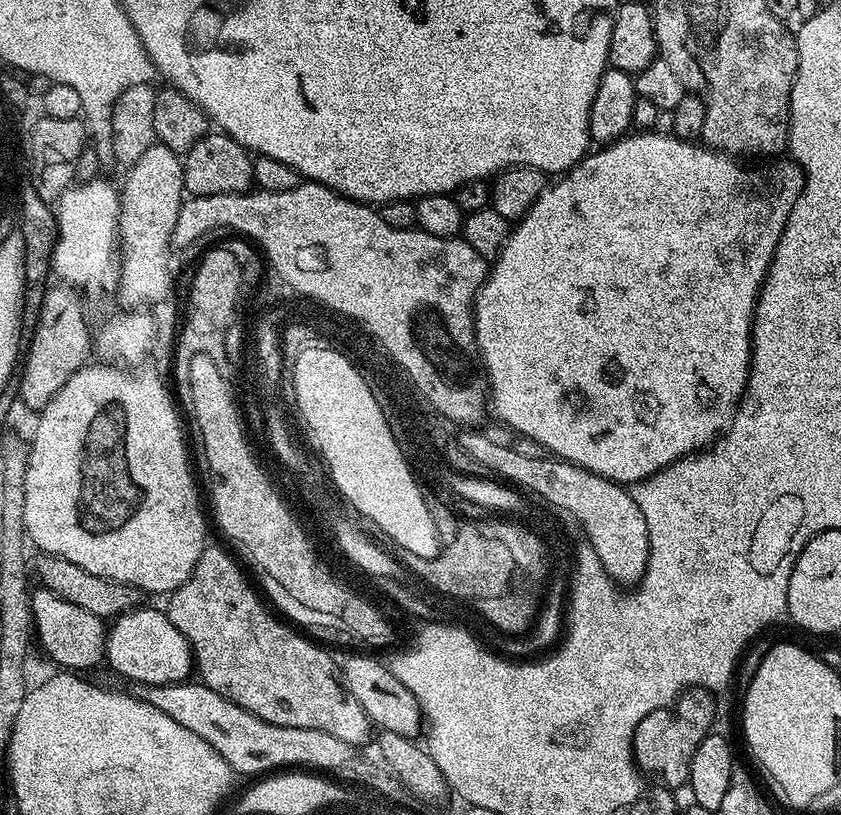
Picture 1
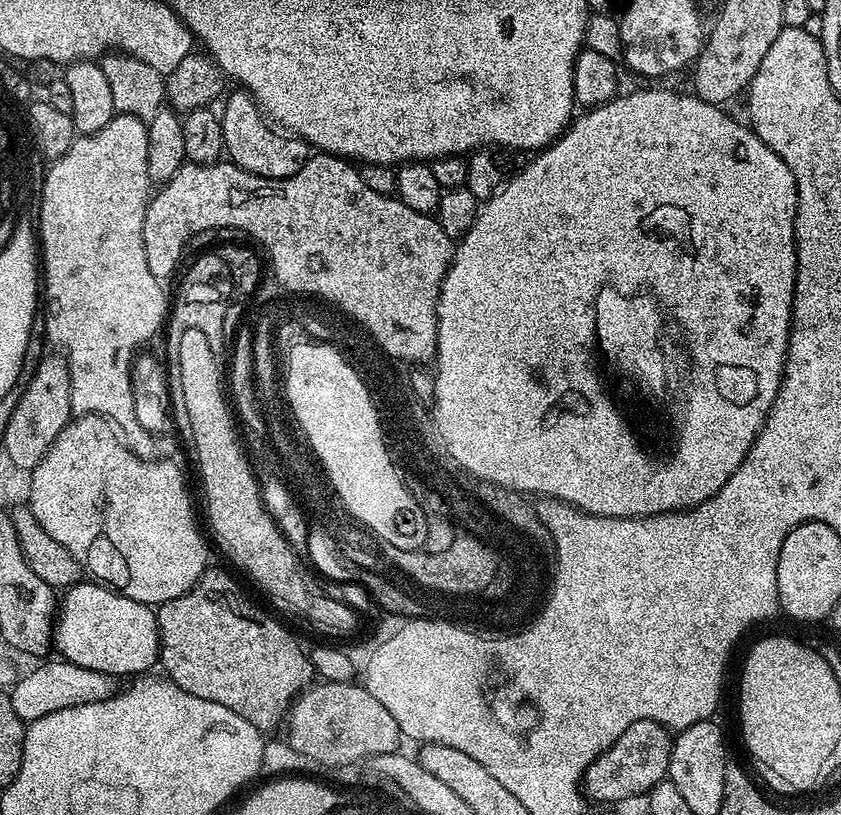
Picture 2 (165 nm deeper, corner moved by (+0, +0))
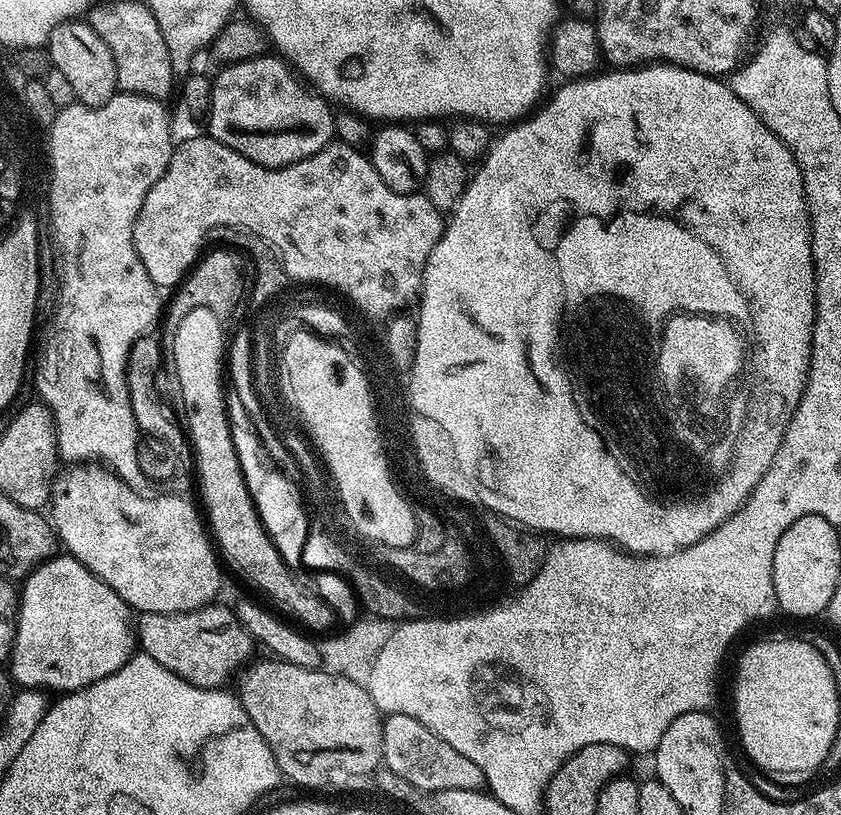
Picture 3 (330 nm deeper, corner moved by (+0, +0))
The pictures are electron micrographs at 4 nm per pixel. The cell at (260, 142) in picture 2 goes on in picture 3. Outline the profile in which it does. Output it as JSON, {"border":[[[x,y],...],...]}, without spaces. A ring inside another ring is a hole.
{"border":[[[279,55],[239,60],[219,70],[212,80],[212,105],[206,113],[206,132],[230,146],[230,150],[238,150],[238,154],[263,168],[285,168],[333,143],[336,135],[333,109],[301,83],[297,73]]]}

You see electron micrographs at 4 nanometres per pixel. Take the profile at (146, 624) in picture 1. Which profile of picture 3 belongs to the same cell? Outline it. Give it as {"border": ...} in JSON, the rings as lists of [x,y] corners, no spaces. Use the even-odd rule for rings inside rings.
{"border":[[[57,554],[53,556],[52,559],[46,561],[45,564],[39,564],[34,571],[28,573],[23,584],[18,592],[16,640],[12,643],[12,655],[10,657],[10,665],[12,664],[12,668],[10,667],[10,675],[21,689],[35,688],[37,690],[49,690],[48,688],[53,688],[56,694],[79,692],[81,688],[90,686],[94,682],[98,682],[102,678],[114,674],[114,670],[118,670],[123,666],[137,651],[138,636],[134,631],[134,616],[128,605],[125,604],[122,598],[118,598],[118,594],[114,594],[114,590],[110,590],[110,586],[106,586],[106,582],[99,580],[86,565],[82,562],[78,562],[73,556],[67,554]]]}

